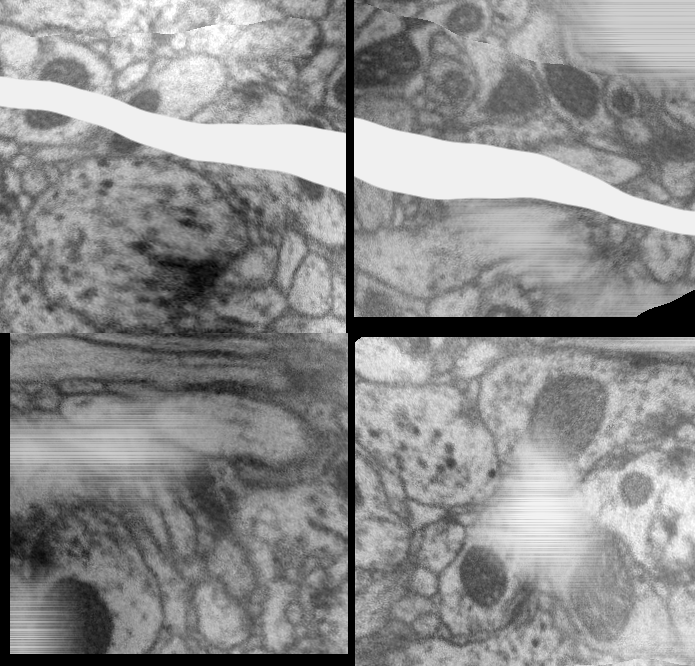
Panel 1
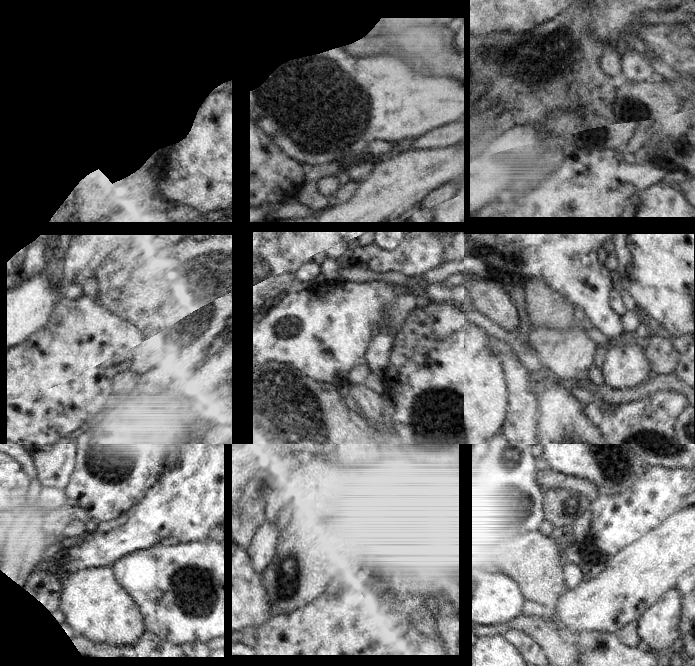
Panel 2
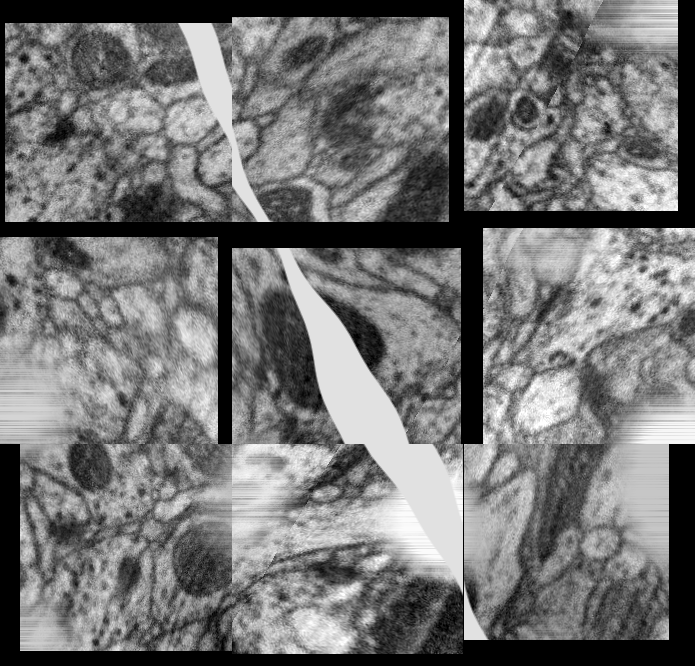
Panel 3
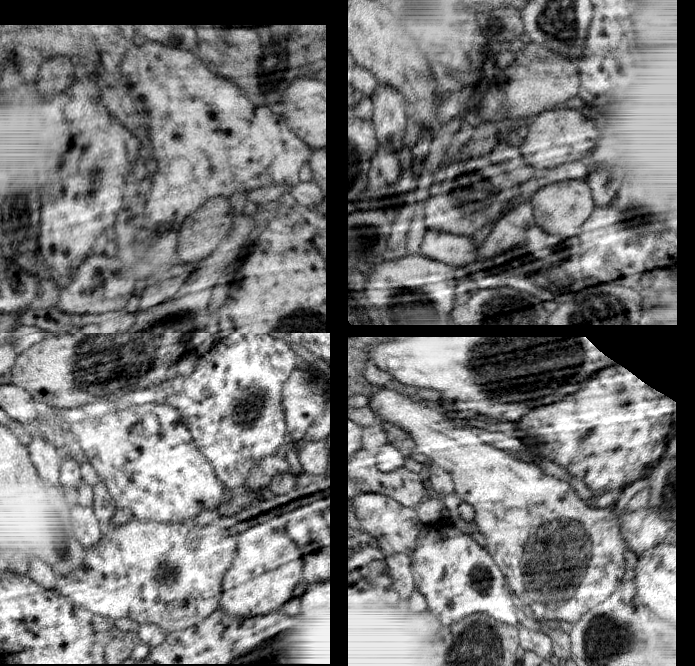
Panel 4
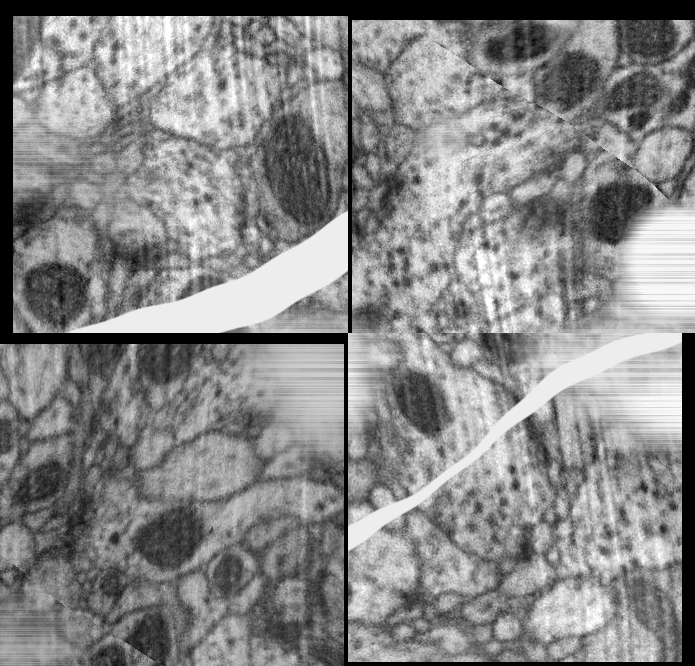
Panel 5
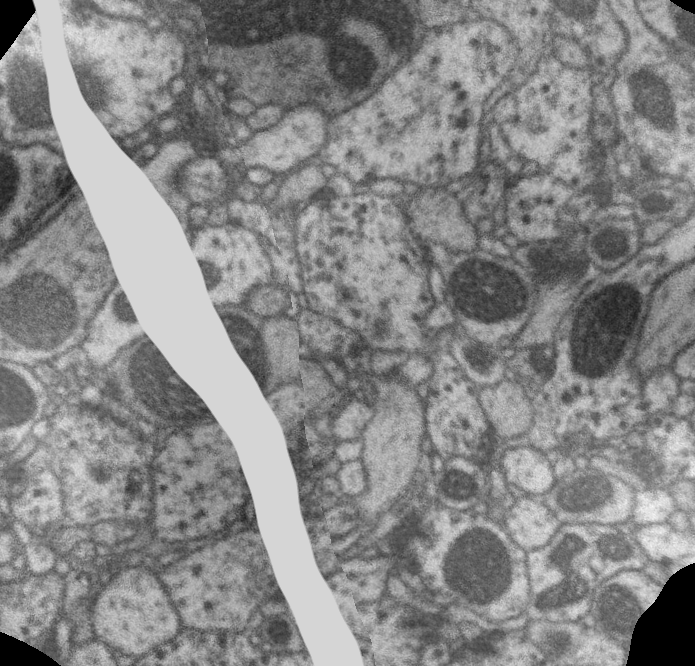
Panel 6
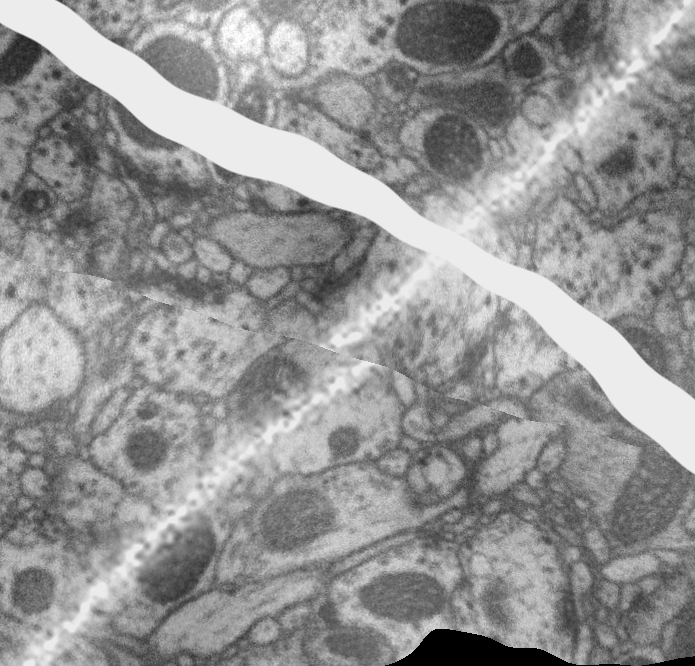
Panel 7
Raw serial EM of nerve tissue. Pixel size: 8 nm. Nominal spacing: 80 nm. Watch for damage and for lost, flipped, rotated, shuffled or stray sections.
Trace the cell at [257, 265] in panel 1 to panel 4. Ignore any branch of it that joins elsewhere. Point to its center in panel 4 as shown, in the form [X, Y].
[605, 181]

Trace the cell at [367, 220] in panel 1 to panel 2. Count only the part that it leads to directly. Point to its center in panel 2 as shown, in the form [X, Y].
[532, 559]

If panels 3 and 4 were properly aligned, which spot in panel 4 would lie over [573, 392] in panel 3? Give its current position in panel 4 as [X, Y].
[286, 89]

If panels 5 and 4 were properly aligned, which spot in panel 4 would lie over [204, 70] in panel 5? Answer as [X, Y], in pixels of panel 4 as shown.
[139, 498]

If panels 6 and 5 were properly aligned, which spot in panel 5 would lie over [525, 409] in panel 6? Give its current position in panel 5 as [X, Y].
[61, 579]

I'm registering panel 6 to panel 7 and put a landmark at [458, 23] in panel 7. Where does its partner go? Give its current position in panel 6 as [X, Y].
[615, 325]

